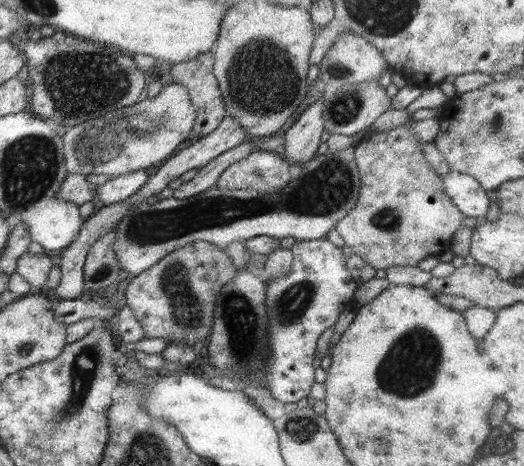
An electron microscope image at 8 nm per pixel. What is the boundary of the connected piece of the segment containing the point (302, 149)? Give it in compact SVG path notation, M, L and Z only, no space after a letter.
M323 99L310 105L282 137L284 160L291 168L301 168L310 161L320 145L320 135L324 131L321 115Z

